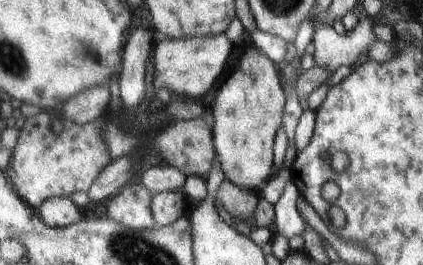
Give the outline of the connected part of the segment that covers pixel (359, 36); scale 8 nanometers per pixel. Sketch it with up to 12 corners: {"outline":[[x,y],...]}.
{"outline":[[373,16],[350,34],[322,25],[315,34],[318,67],[331,73],[368,59],[380,41]]}

